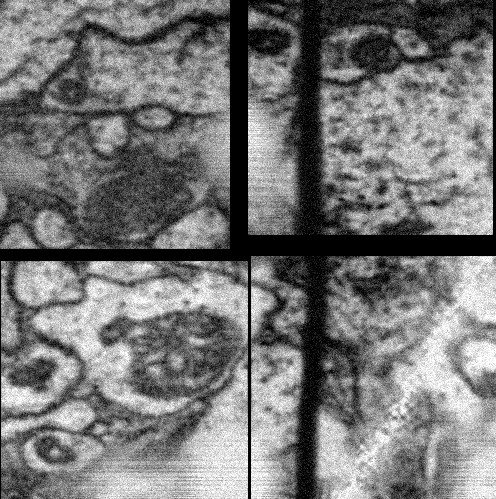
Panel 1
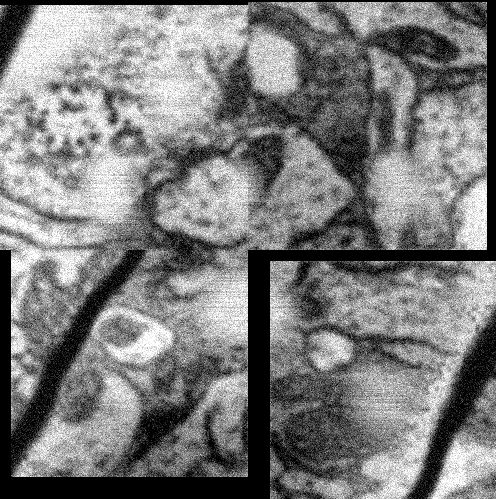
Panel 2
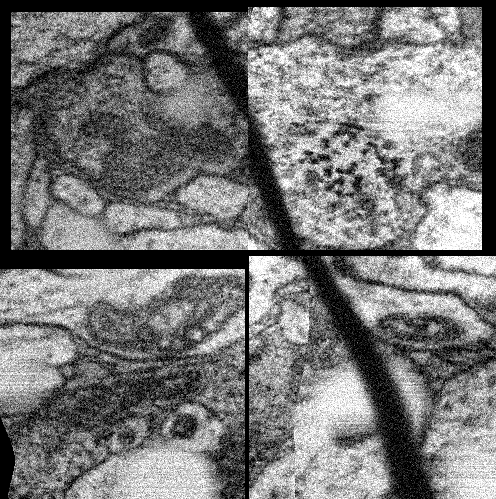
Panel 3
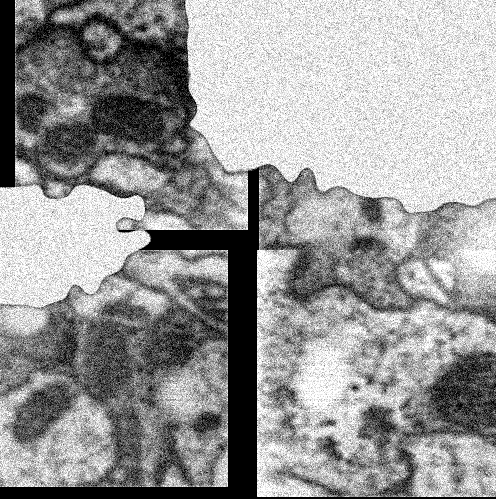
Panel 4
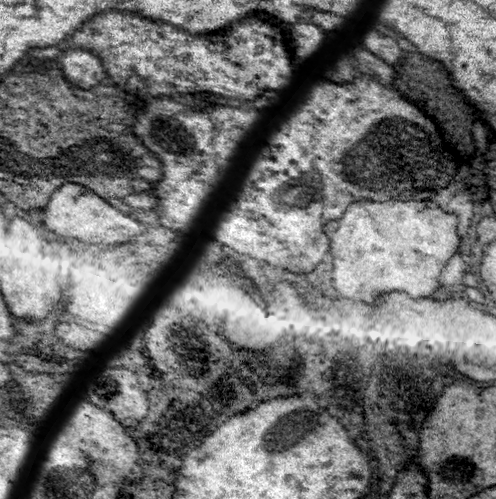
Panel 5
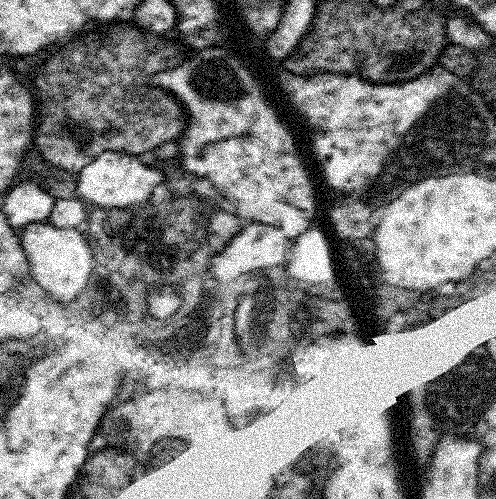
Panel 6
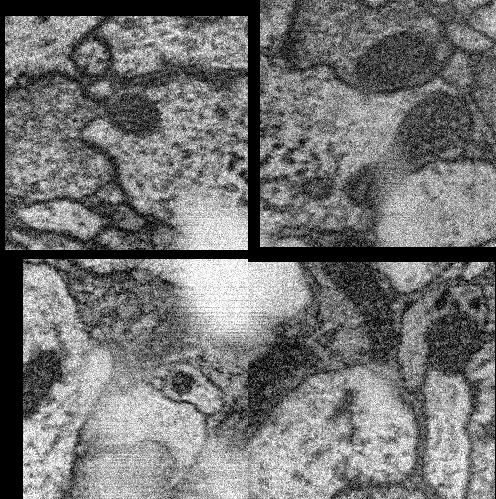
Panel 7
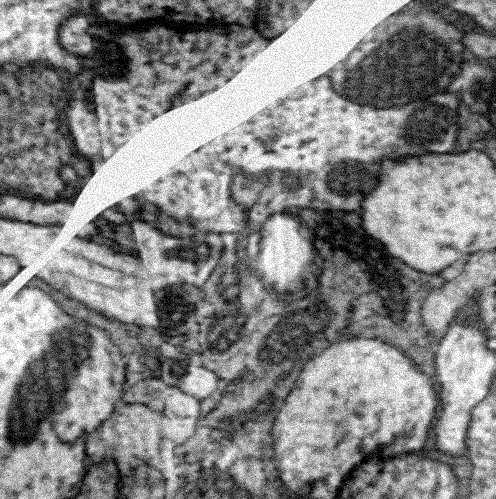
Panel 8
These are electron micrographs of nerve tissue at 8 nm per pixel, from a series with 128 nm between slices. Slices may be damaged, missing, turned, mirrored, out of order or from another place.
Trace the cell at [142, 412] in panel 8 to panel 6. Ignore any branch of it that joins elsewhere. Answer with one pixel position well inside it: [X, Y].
[160, 414]

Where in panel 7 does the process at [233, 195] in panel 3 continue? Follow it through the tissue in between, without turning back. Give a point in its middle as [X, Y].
[65, 216]

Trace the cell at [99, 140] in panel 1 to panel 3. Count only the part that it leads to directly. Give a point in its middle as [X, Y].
[165, 75]

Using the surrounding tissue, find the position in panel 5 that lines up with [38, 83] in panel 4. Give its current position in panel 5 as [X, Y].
[10, 114]

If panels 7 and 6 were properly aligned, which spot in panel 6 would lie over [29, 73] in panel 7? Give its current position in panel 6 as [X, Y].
[94, 29]

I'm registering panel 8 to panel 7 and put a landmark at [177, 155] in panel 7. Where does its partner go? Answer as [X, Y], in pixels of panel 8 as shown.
[156, 107]

